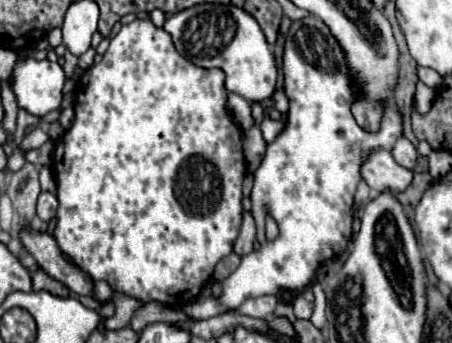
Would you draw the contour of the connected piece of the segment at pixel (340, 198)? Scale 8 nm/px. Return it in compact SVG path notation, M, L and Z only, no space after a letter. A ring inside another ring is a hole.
M306 16L302 20L292 22L290 26L290 32L286 36L286 46L284 46L284 92L290 100L288 122L286 128L280 132L280 136L268 144L266 156L260 168L254 172L254 188L250 196L260 248L242 256L240 266L222 282L220 296L210 296L210 298L198 296L182 308L182 312L188 314L192 320L212 318L224 312L238 310L238 306L248 298L276 294L282 288L302 290L304 286L312 284L316 270L322 262L330 258L338 258L350 248L352 204L354 204L356 186L362 180L360 176L362 162L374 148L392 150L394 142L402 136L402 120L394 104L386 106L386 114L378 132L366 132L356 124L350 112L350 104L356 94L352 90L352 80L348 78L344 52L340 50L338 42L330 34L328 26L316 16ZM266 214L272 216L280 228L278 238L272 242L266 240Z

